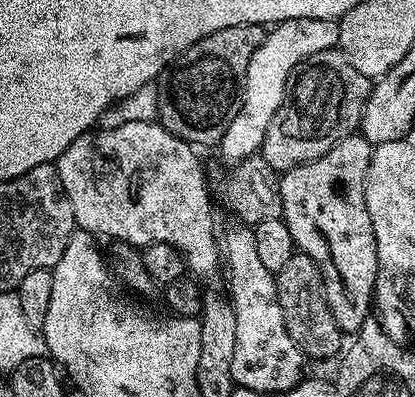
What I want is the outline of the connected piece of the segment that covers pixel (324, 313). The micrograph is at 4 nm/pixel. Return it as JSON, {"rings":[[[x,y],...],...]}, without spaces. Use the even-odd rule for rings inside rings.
{"rings":[[[298,251],[286,262],[286,267],[282,267],[282,271],[275,273],[278,303],[282,307],[282,319],[286,319],[286,331],[290,331],[290,339],[294,339],[305,358],[335,358],[342,349],[340,325],[336,322],[327,299],[324,298],[320,269],[312,255],[308,251]]]}

